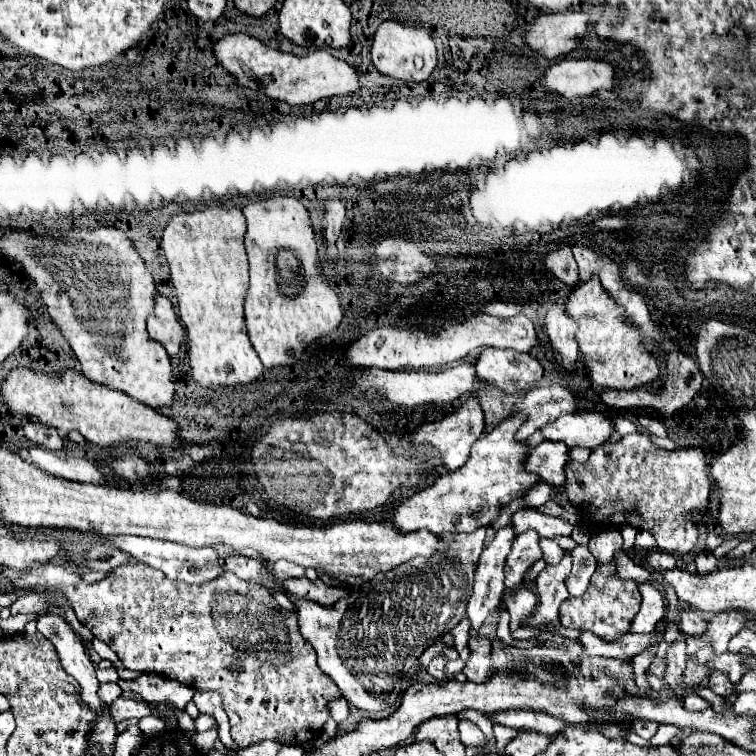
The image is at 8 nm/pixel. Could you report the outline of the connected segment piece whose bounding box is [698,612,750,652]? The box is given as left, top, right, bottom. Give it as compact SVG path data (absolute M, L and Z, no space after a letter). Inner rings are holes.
M722 612L722 614L716 614L708 624L708 632L704 636L698 636L700 648L712 644L716 648L716 652L724 652L728 648L730 638L736 636L744 628L748 618L750 618L748 612Z

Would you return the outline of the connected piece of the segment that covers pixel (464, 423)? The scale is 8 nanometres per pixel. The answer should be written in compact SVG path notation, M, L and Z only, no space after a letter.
M476 398L466 400L458 412L442 418L442 420L434 420L434 422L426 422L420 424L412 434L410 434L410 444L412 446L422 446L422 444L430 444L438 450L440 458L442 458L442 468L446 472L454 472L456 468L460 468L468 456L470 456L470 448L472 444L482 436L484 432L484 412L478 404Z

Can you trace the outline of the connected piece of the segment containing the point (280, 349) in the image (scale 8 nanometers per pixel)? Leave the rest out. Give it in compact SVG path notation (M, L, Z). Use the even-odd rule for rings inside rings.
M276 196L244 206L244 216L248 222L244 242L250 260L250 288L244 304L248 336L266 368L294 366L316 340L340 326L344 312L338 296L322 276L318 242L308 210L302 206L302 202L288 196ZM284 248L298 256L302 262L302 274L306 278L306 286L302 286L302 294L296 298L286 298L280 294L276 282L276 256Z

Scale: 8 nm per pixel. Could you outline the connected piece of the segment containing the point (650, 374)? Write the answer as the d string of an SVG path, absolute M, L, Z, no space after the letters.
M592 276L584 284L576 286L568 300L566 312L580 326L576 332L576 342L582 360L590 372L590 378L610 390L634 390L658 378L658 358L644 348L640 332L624 322L624 310L604 292L598 276Z

